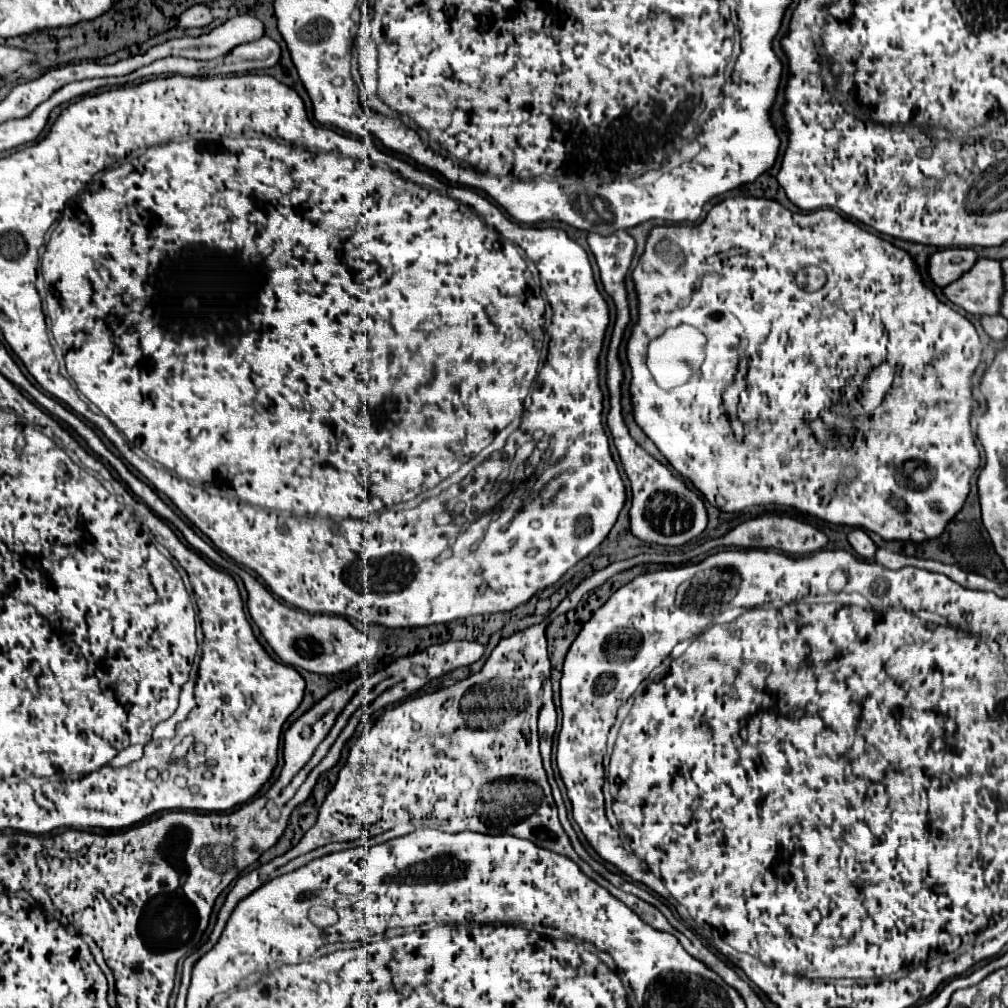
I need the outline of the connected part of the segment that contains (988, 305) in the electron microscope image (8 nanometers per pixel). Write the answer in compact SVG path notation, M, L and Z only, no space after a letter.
M978 258L968 272L964 272L950 286L942 288L942 292L952 304L970 314L978 316L1000 314L1002 298L1000 262L992 258Z

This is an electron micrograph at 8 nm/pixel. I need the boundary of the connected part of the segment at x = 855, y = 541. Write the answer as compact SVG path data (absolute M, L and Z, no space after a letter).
M852 530L848 534L848 542L850 546L854 548L854 552L866 560L872 560L874 554L876 554L876 546L874 542L870 540L870 536L864 532L864 530Z

